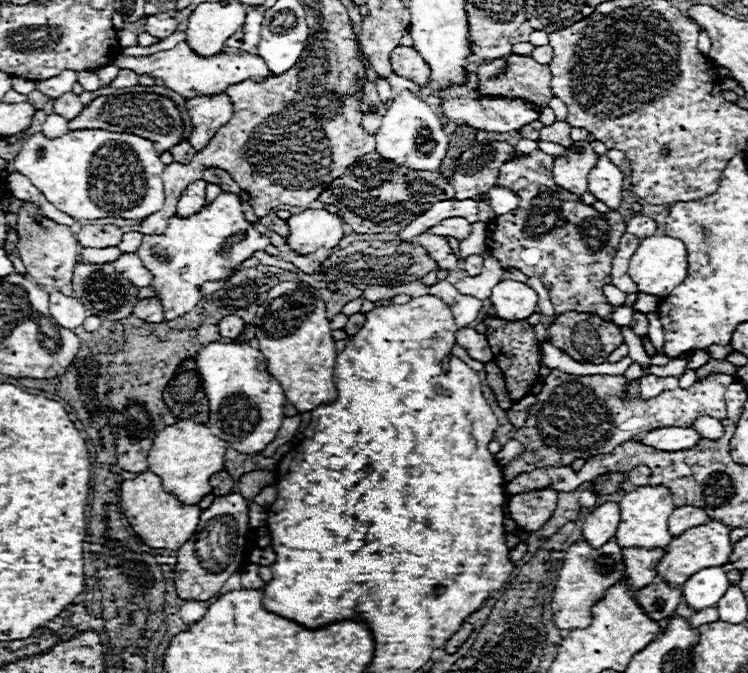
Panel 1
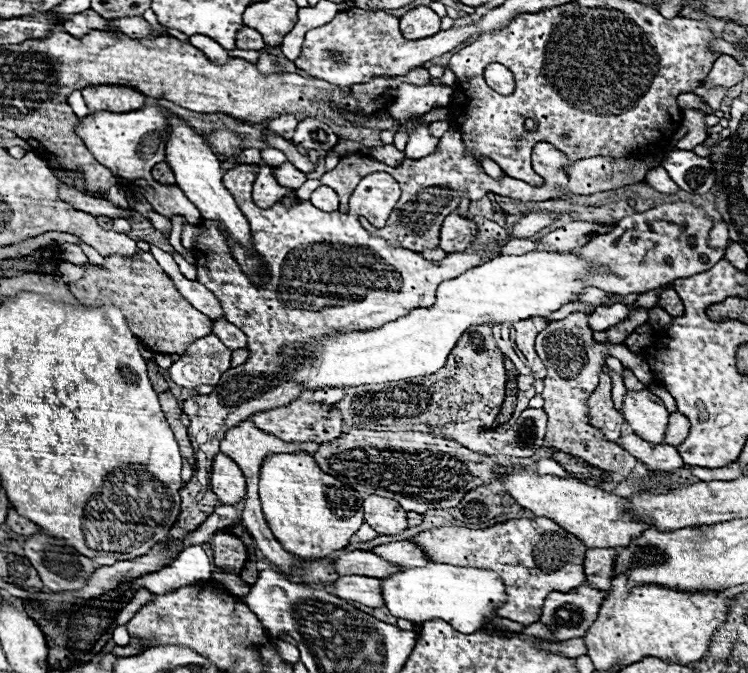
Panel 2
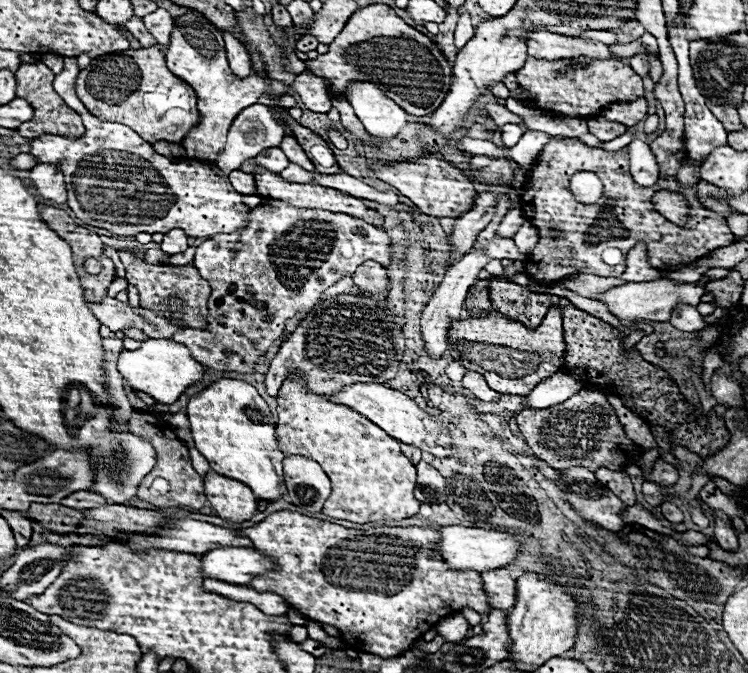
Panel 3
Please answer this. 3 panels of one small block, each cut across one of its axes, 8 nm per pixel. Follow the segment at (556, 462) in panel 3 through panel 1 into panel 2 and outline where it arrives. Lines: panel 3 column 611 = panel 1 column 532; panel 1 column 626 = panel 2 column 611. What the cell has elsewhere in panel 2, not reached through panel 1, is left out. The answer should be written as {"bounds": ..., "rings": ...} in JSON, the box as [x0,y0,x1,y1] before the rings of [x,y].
{"bounds":[588,374,622,442],"rings":[[[600,374],[600,384],[588,398],[588,408],[590,408],[590,424],[600,428],[604,436],[612,442],[620,438],[620,428],[622,428],[622,414],[614,408],[612,402],[612,380],[608,374]]]}

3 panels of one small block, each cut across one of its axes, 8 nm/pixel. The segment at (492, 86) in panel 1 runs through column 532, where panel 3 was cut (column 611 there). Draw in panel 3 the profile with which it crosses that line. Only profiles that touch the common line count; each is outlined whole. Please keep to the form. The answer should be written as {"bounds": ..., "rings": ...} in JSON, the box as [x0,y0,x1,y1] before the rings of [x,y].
{"bounds":[516,58,644,116],"rings":[[[528,58],[516,78],[522,88],[536,96],[538,108],[558,110],[566,116],[596,116],[614,102],[634,102],[644,96],[642,78],[622,60],[564,58],[560,62],[540,62],[538,58]]]}

